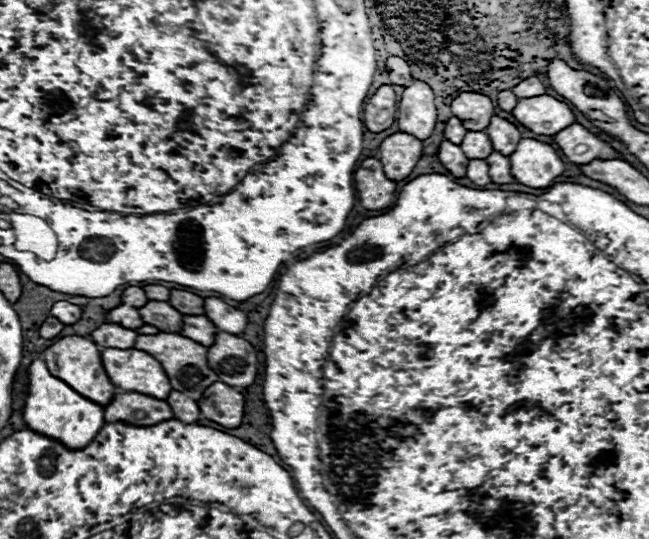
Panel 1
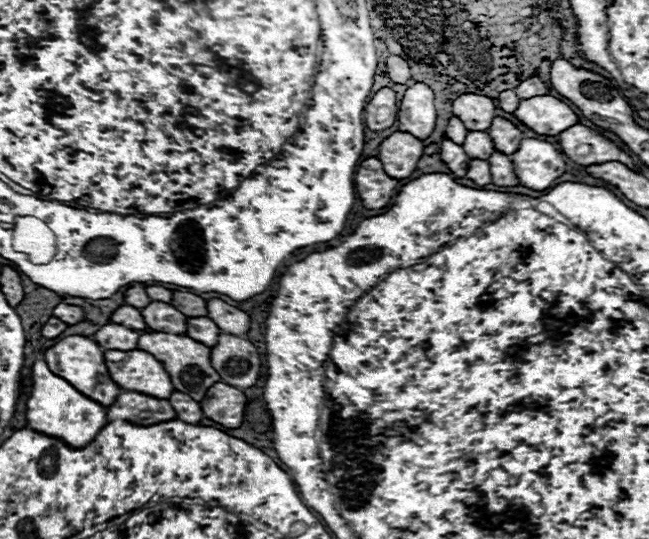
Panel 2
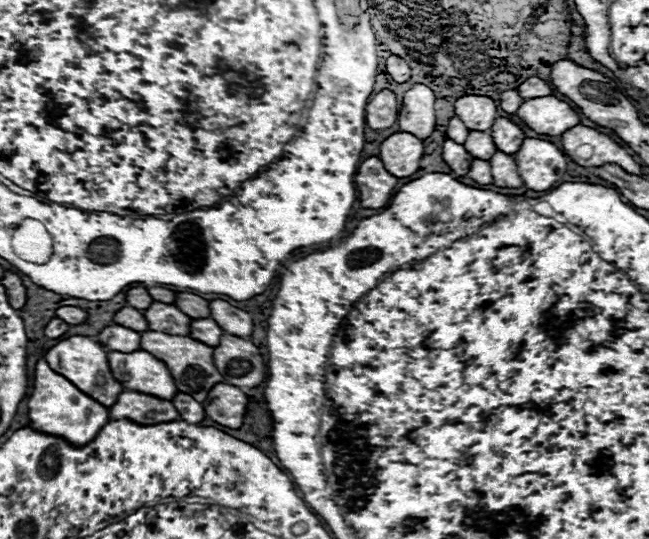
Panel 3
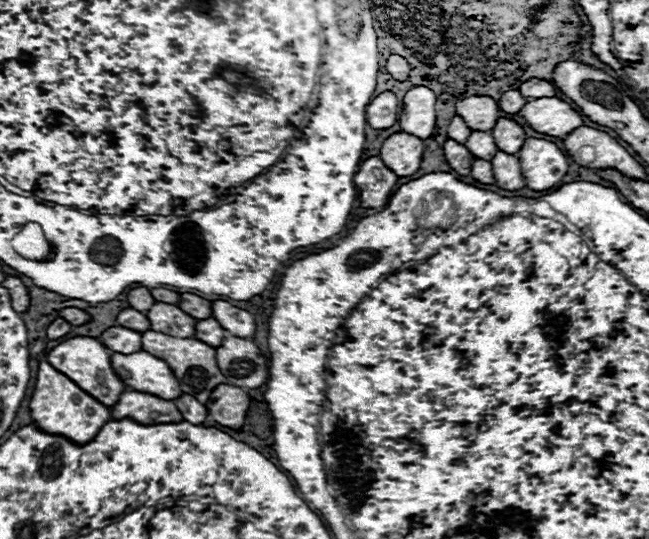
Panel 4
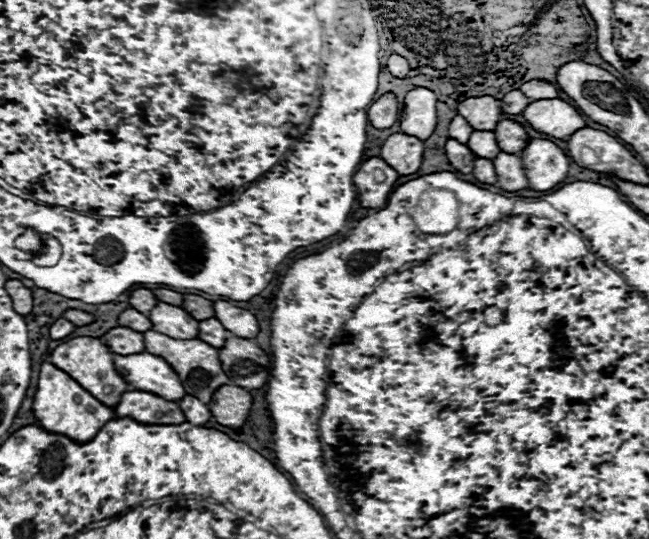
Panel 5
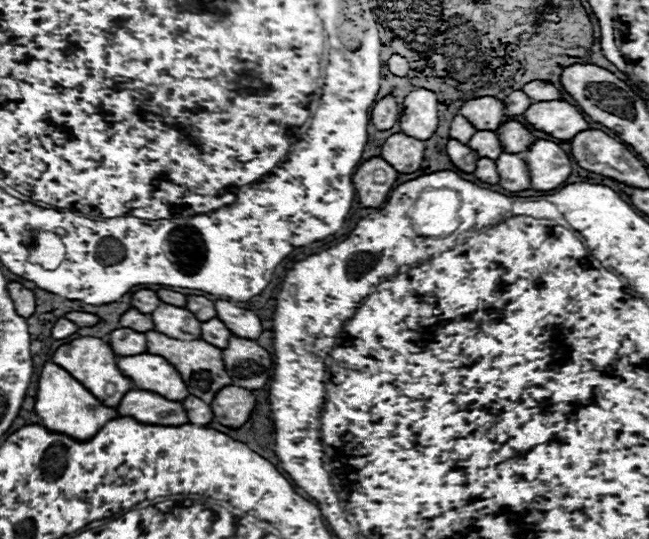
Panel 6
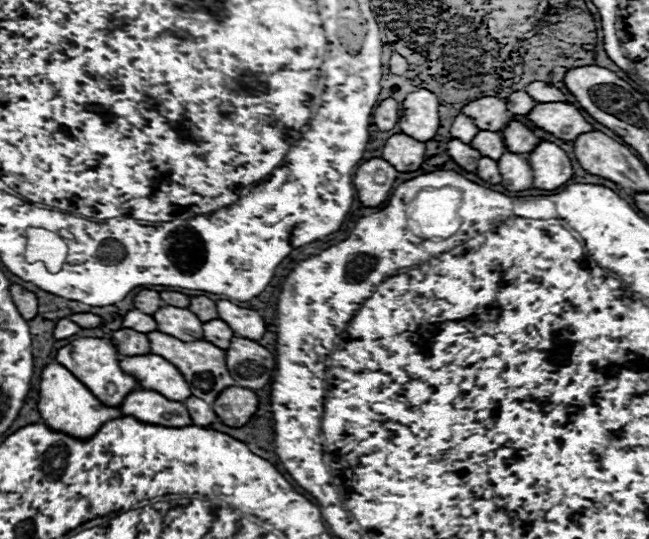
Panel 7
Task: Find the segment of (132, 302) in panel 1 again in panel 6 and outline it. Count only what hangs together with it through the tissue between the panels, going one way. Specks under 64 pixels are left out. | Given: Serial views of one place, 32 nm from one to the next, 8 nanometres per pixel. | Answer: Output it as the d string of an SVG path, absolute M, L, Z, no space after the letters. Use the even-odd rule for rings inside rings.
M138 290L132 296L132 306L136 310L140 310L142 314L152 314L160 304L162 304L162 300L158 298L158 294L154 290Z

